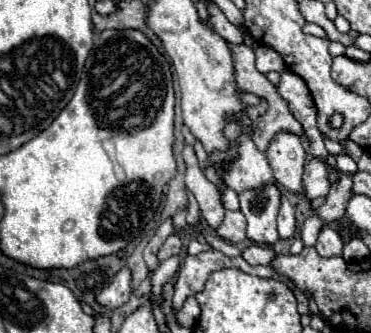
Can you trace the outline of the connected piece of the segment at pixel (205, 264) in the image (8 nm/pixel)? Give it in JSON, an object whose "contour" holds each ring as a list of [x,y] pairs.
{"contour":[[[207,250],[207,252],[199,252],[197,256],[187,256],[179,268],[179,278],[175,282],[175,296],[173,296],[173,310],[181,310],[183,302],[193,296],[195,292],[203,290],[207,278],[211,272],[215,270],[223,270],[223,268],[241,268],[247,274],[255,274],[261,278],[277,278],[281,282],[285,282],[287,286],[291,286],[291,290],[297,296],[297,312],[299,314],[309,314],[309,300],[303,292],[295,290],[295,286],[281,274],[277,274],[275,270],[271,270],[269,266],[251,266],[247,264],[243,258],[227,258],[223,252],[219,250]]]}

